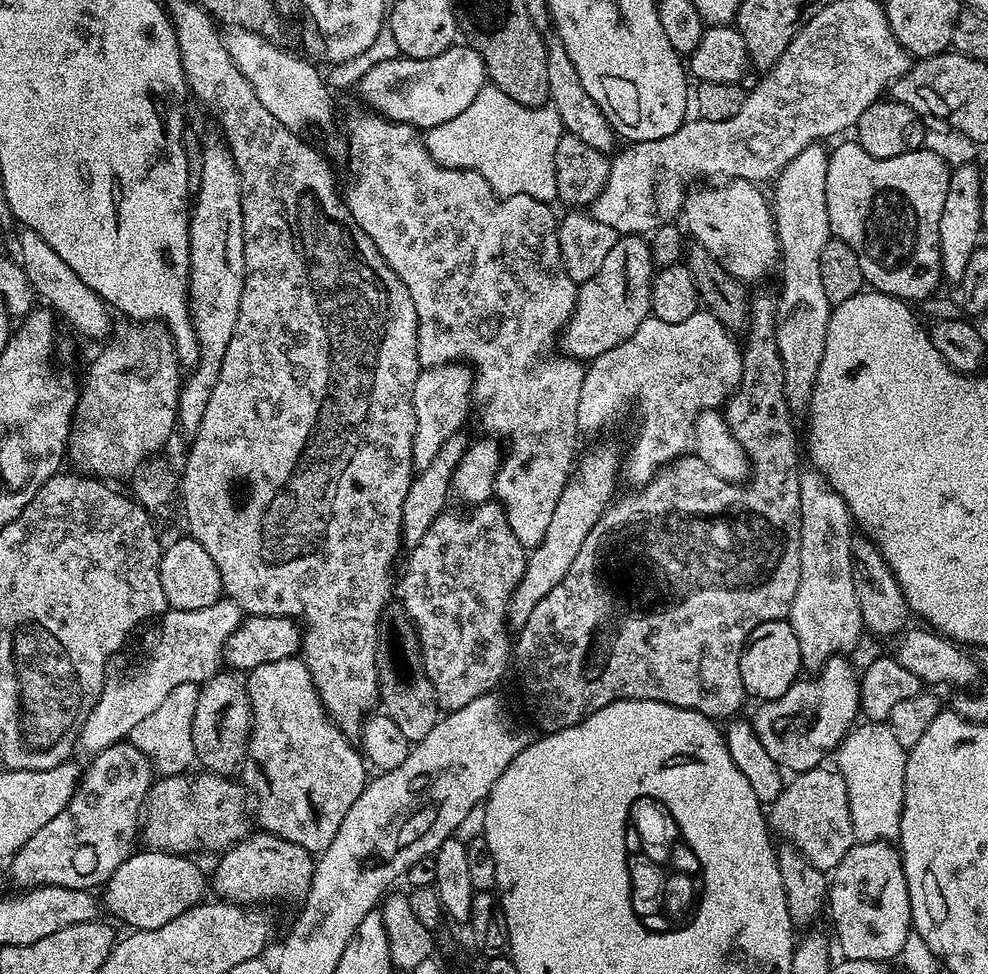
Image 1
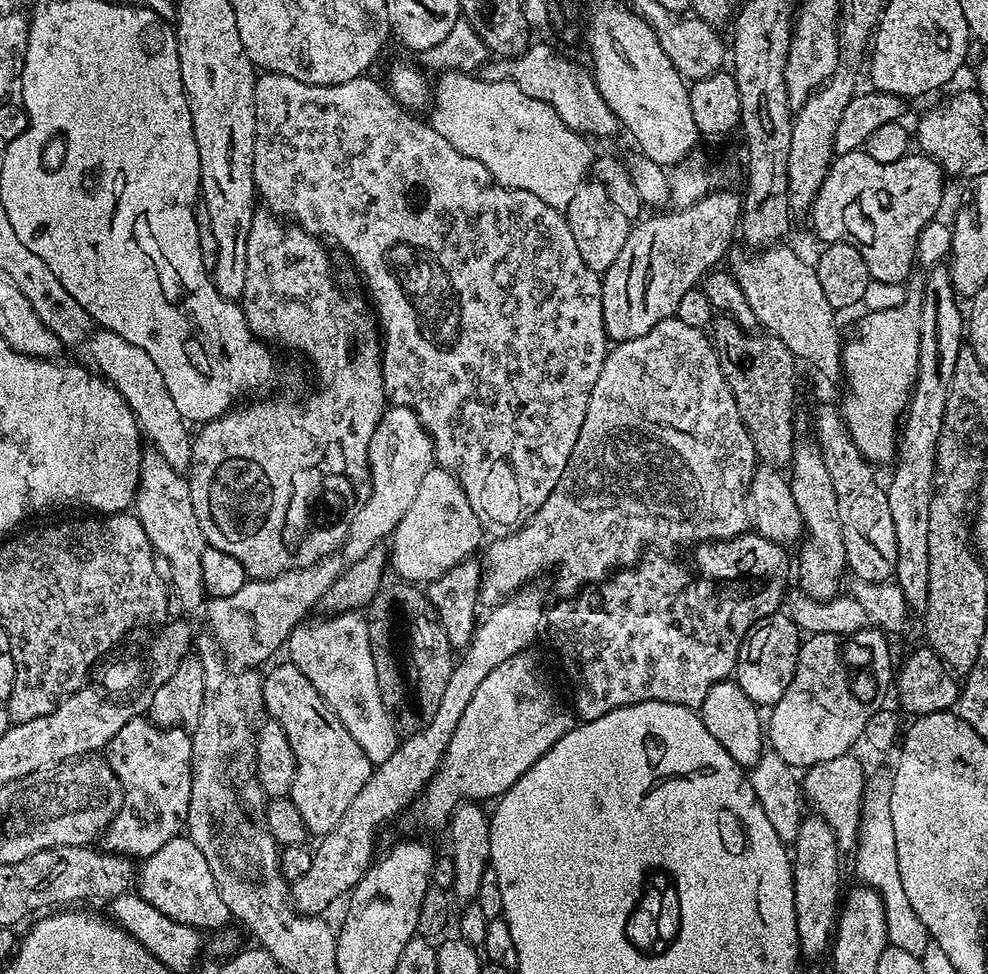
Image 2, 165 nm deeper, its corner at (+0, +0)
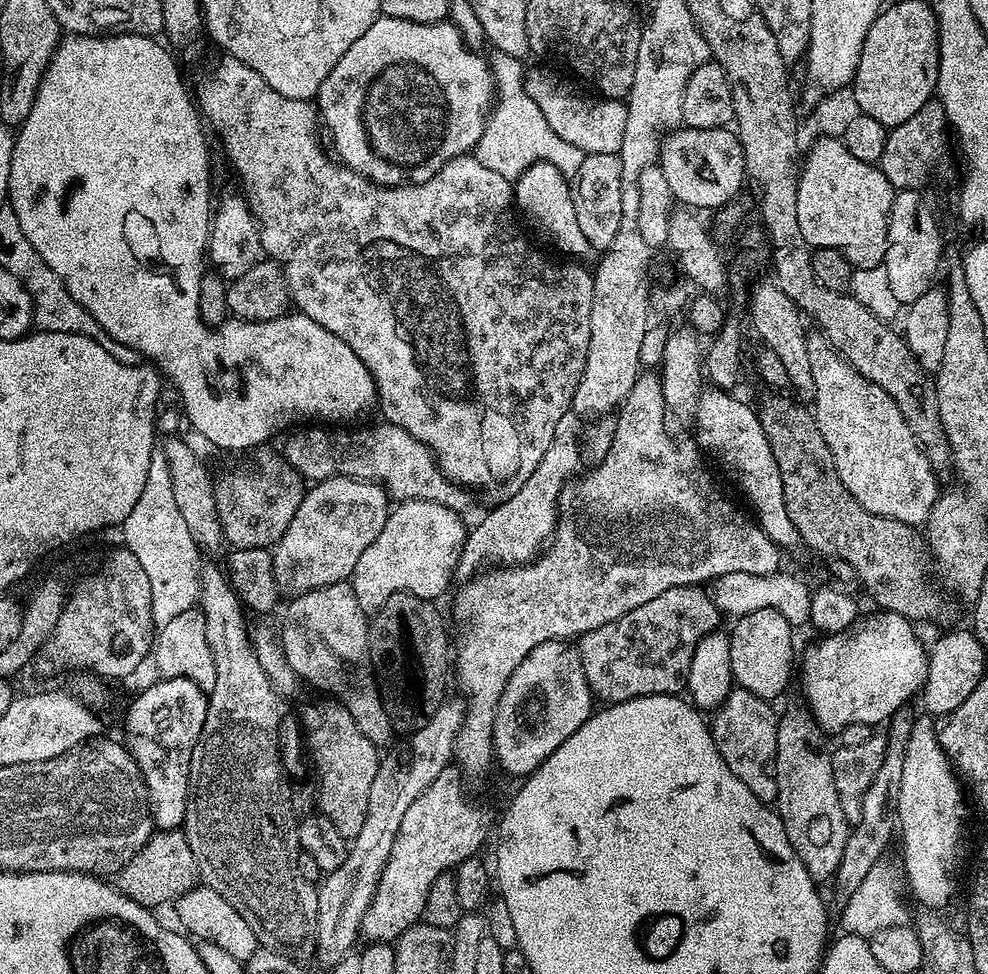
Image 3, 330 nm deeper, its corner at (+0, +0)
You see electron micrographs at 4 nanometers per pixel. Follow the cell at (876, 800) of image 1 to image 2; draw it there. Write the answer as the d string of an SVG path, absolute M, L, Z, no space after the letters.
M886 771L876 772L867 777L864 786L864 803L860 809L860 838L856 842L856 872L863 883L873 888L882 898L886 910L888 926L888 943L908 953L921 957L930 941L926 926L922 926L922 918L914 914L914 906L910 906L910 898L906 898L906 890L902 890L902 874L898 874L898 842L894 842L894 821L890 819L890 794L892 778Z

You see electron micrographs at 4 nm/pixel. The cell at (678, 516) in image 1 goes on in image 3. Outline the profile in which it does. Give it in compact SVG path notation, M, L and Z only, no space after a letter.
M687 584L650 598L646 606L579 637L586 682L597 701L621 704L639 696L675 696L688 686L690 660L698 642L721 627L722 614L703 587Z

